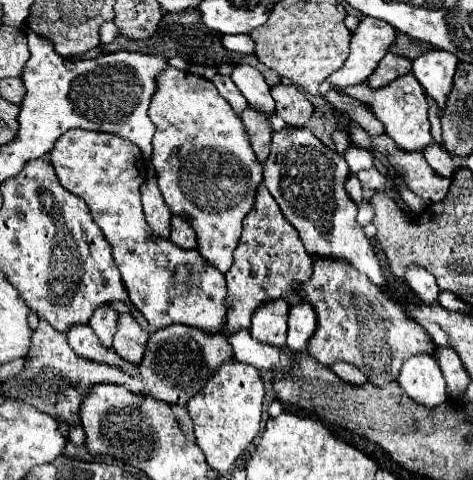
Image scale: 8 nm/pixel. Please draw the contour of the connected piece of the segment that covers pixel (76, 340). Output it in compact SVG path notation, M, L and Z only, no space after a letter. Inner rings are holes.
M72 325L66 333L70 347L74 349L76 355L92 359L92 361L100 361L100 363L108 363L108 365L116 365L126 369L128 373L136 373L136 365L116 357L114 351L106 351L102 349L100 341L96 341L96 335L92 331L90 325Z

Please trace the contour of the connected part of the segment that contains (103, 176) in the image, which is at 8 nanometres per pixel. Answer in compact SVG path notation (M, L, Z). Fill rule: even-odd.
M72 129L52 147L50 163L60 183L86 201L96 225L112 245L112 257L122 273L130 301L144 313L154 329L176 323L208 333L222 329L226 317L224 275L204 261L198 249L176 247L170 239L160 239L152 233L140 205L140 185L146 181L146 163L132 141L112 133Z

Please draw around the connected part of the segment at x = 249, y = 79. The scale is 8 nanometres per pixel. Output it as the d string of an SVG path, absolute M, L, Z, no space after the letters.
M236 65L231 77L235 77L235 84L246 97L248 104L270 115L270 123L274 131L286 127L286 123L274 115L274 99L270 95L270 87L266 85L262 73L250 65Z

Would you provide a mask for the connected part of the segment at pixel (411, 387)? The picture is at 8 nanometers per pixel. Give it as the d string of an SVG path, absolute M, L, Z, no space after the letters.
M426 353L412 355L402 365L398 383L408 393L408 397L424 407L434 407L448 399L446 381L440 373L440 365L436 365L436 359Z

